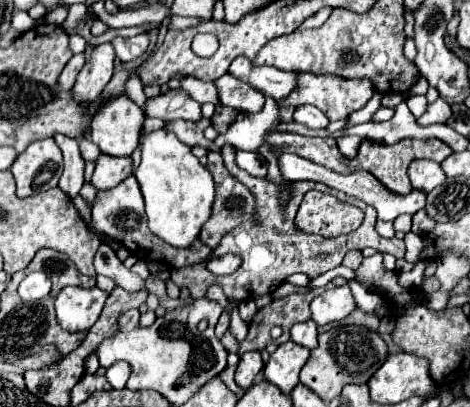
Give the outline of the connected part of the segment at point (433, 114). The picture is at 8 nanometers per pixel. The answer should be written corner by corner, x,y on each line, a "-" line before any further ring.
439,97
435,103
429,105
429,109
417,121
423,123
423,125
427,125
427,123
445,123
449,117
453,117
453,111
451,111
449,103

